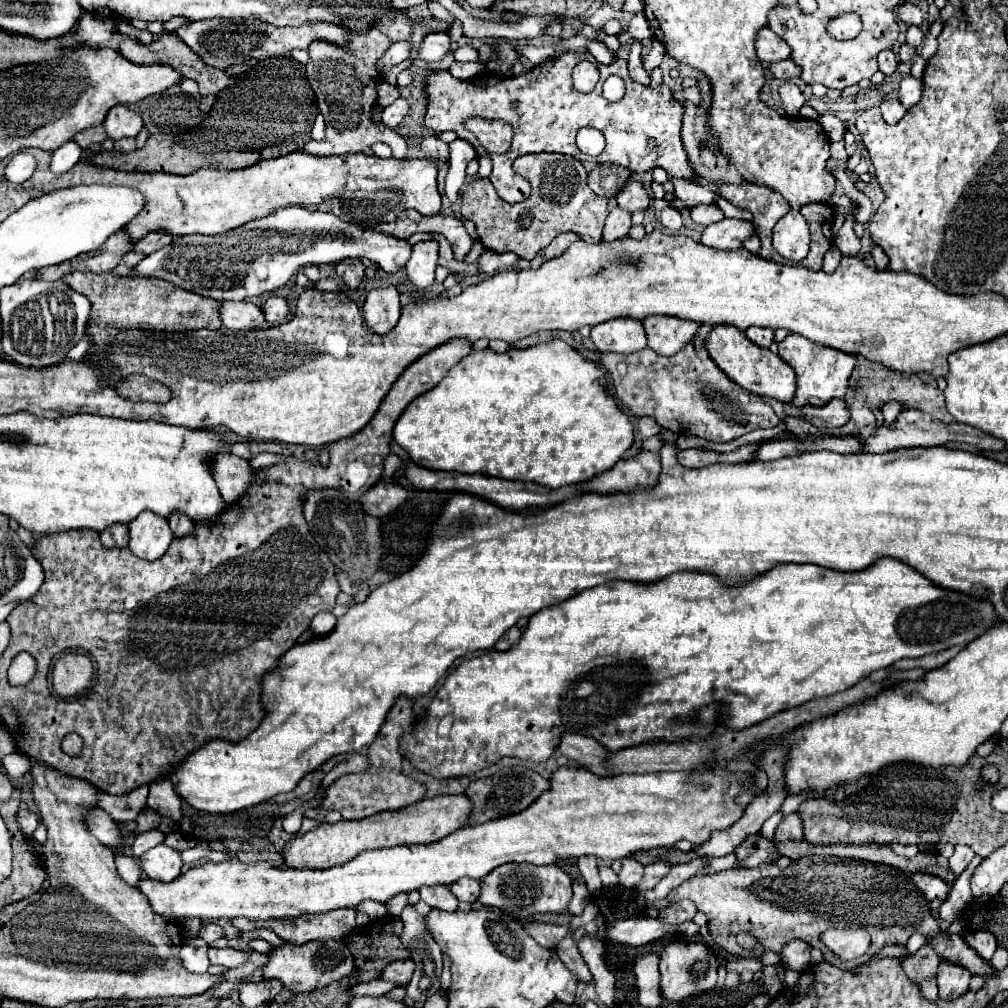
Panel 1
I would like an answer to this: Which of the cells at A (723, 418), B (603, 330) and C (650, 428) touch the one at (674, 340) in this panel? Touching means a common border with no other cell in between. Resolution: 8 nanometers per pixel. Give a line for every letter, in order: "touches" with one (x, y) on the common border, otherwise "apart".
A: touches (679, 350)
B: touches (645, 332)
C: apart

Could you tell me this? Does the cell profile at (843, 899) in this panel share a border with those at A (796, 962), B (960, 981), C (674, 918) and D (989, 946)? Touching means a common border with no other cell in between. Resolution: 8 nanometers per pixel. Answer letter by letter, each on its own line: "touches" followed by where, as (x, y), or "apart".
A: touches (796, 939)
B: touches (959, 965)
C: touches (689, 899)
D: touches (974, 950)

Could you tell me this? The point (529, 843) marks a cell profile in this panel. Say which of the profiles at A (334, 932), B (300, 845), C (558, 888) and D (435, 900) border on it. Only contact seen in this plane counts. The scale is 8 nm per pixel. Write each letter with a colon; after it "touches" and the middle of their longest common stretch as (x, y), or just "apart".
A: touches (292, 917)
B: touches (371, 850)
C: touches (519, 862)
D: touches (433, 885)

